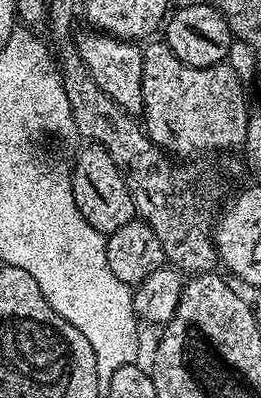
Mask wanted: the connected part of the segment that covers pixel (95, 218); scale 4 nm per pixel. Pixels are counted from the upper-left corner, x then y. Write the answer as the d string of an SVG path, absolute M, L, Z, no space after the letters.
M97 143L84 145L84 148L77 153L72 167L70 163L70 178L74 201L78 205L82 217L86 217L86 221L90 225L94 225L94 229L98 229L105 237L112 235L118 229L122 229L122 225L137 218L134 201L126 189L122 173L118 169L118 165L114 165L110 153L106 153L106 149L102 149L102 145Z

